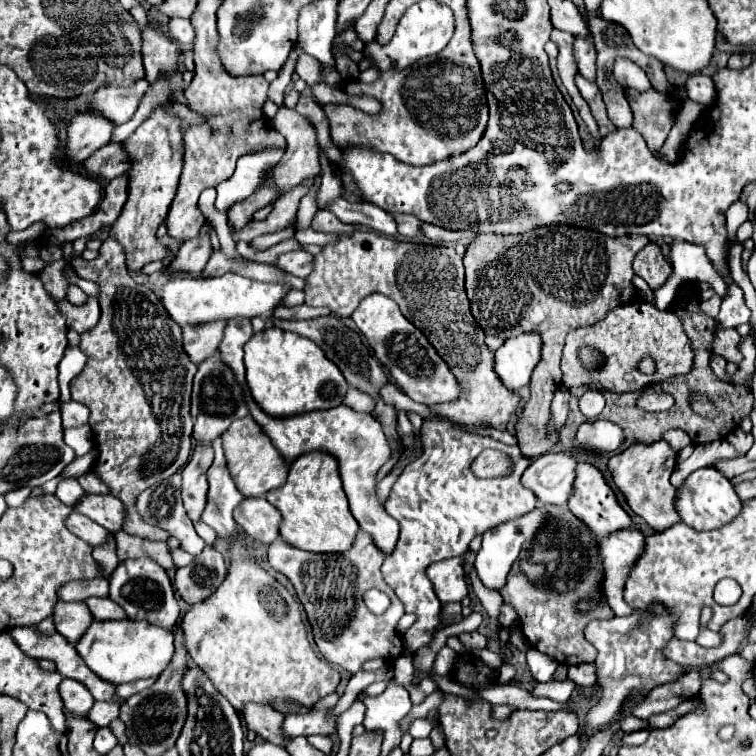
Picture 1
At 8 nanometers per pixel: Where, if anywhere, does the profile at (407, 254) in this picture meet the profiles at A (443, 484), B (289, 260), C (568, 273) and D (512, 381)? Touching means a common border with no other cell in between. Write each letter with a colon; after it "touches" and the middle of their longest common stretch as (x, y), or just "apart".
A: touches (452, 419)
B: touches (312, 267)
C: touches (468, 300)
D: touches (498, 376)

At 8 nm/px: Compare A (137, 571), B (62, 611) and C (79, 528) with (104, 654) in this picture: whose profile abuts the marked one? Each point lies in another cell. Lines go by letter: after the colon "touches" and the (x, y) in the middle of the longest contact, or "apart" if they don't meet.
A: touches (149, 622)
B: touches (84, 632)
C: apart

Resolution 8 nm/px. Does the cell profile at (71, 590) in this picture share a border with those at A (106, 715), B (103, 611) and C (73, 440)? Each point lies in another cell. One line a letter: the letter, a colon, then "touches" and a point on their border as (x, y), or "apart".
A: apart
B: touches (95, 596)
C: apart

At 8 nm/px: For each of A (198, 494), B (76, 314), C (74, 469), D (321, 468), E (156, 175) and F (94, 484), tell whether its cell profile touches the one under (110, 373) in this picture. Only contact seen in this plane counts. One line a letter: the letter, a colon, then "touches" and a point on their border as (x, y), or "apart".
A: touches (188, 459)
B: touches (98, 317)
C: touches (94, 457)
D: apart
E: touches (123, 251)
F: touches (101, 480)

